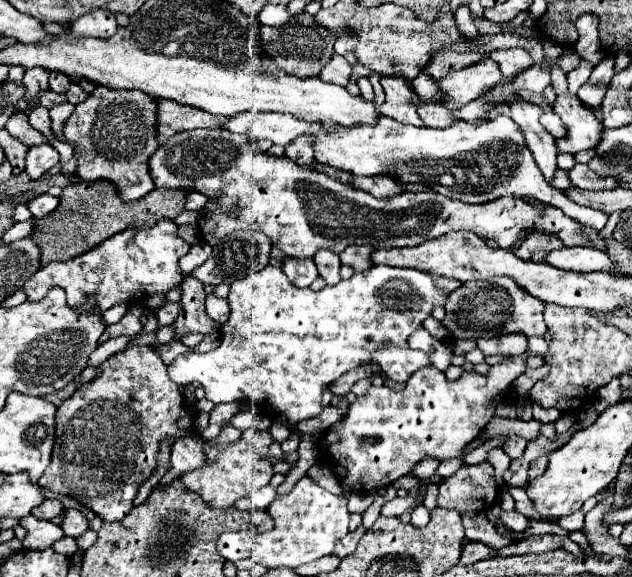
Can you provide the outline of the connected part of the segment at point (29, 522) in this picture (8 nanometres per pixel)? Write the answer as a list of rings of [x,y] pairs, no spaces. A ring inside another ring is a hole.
[[[23,516],[19,524],[27,530],[27,536],[23,538],[23,548],[29,548],[29,550],[49,548],[55,540],[61,538],[61,528],[53,522],[37,520],[35,516]]]

